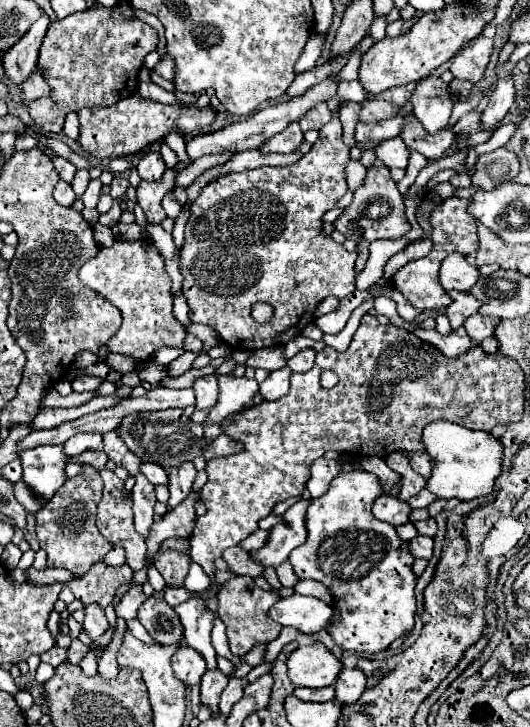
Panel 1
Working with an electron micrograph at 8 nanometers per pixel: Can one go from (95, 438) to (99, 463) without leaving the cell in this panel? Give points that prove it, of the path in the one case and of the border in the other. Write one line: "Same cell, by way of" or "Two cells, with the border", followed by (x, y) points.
Two cells, with the border (68, 456), (79, 456), (82, 455), (85, 451), (90, 450), (103, 450)

